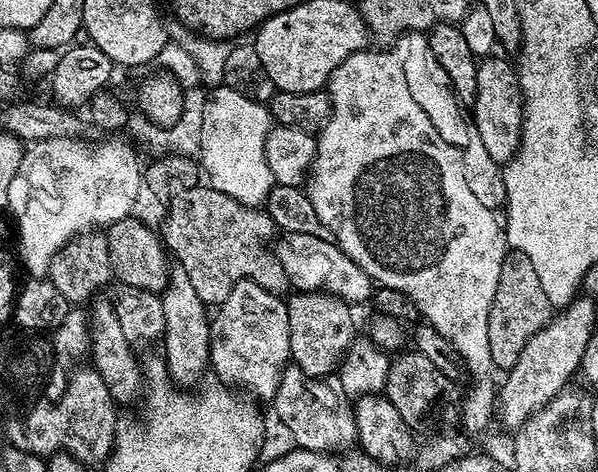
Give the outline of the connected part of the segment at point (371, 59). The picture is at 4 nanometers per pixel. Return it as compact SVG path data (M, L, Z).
M408 33L399 38L394 45L384 48L382 51L375 51L379 53L371 53L370 48L363 49L360 53L354 53L345 59L345 63L341 63L341 67L337 67L337 71L333 71L333 75L327 80L325 91L331 96L331 118L325 123L325 127L320 129L317 134L317 140L315 143L315 158L311 164L311 172L305 182L305 192L307 198L313 203L313 211L317 211L317 219L321 219L321 223L325 223L328 234L333 238L336 245L338 245L341 251L345 251L345 255L349 255L349 259L353 259L353 263L357 263L357 267L361 267L361 271L365 271L369 274L372 282L378 283L384 289L400 289L405 295L409 295L413 299L413 303L417 303L419 308L420 318L424 322L429 323L434 327L437 332L445 338L446 341L463 359L464 370L470 375L471 383L467 389L465 399L463 401L463 409L461 411L461 421L463 423L462 430L468 435L474 438L483 434L491 425L491 421L495 419L497 411L497 381L495 383L495 377L493 373L496 372L496 366L491 357L491 347L489 347L489 336L487 332L487 322L489 322L489 309L493 304L493 295L497 295L497 279L501 279L501 263L507 257L509 252L509 246L507 244L507 192L505 191L505 183L503 182L503 174L501 172L501 166L496 161L489 159L489 151L485 151L485 147L481 144L481 135L477 135L472 118L467 117L465 114L464 106L459 104L457 98L455 98L455 92L451 90L451 84L449 83L449 75L445 75L445 67L441 67L441 63L437 63L437 59L433 55L433 51L429 47L426 36L421 33Z

